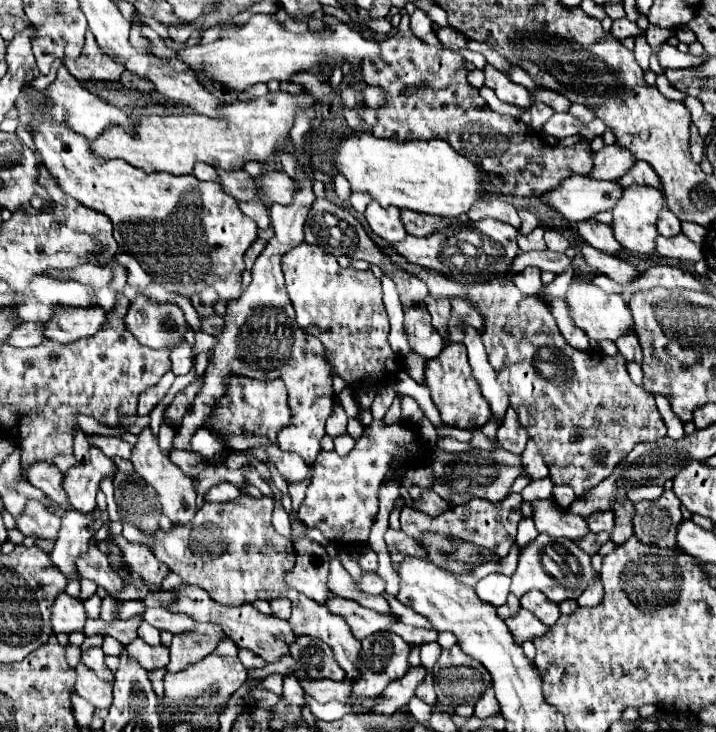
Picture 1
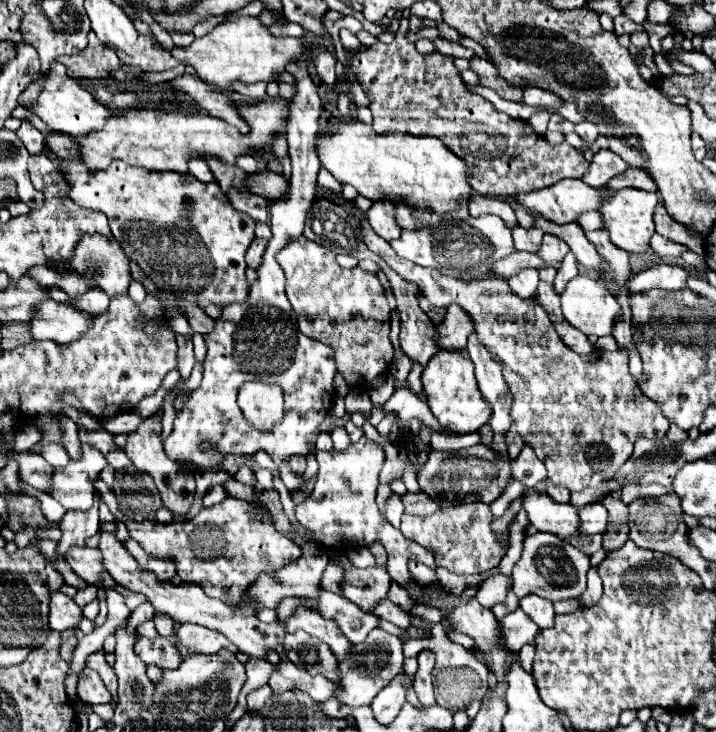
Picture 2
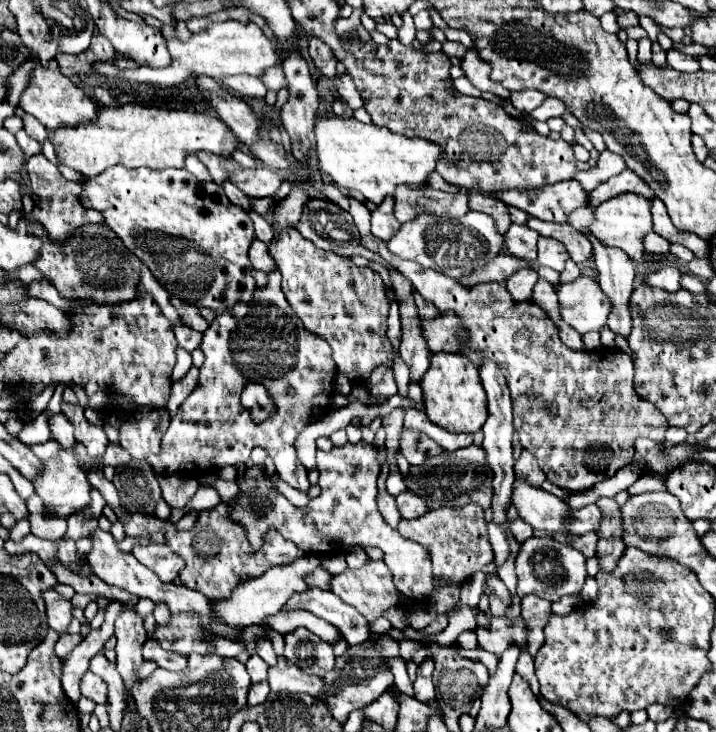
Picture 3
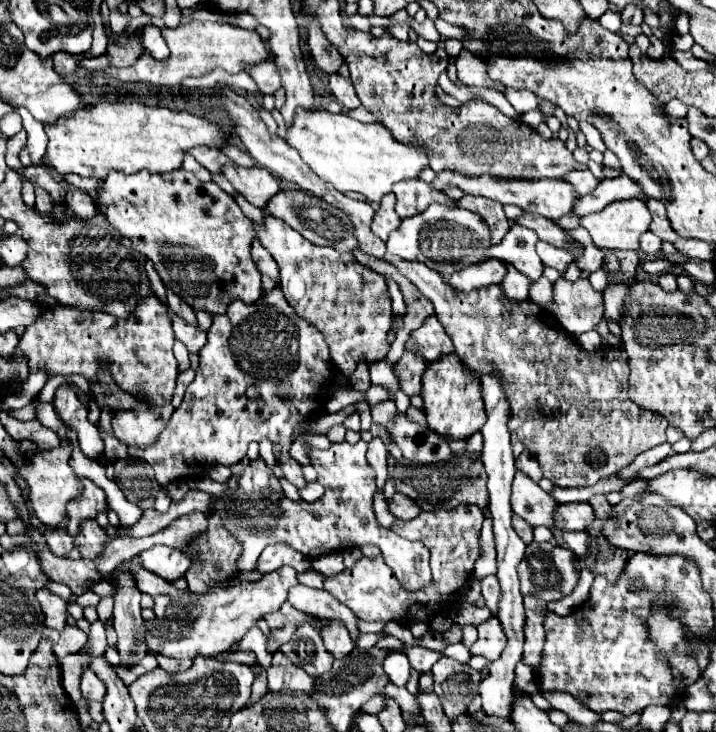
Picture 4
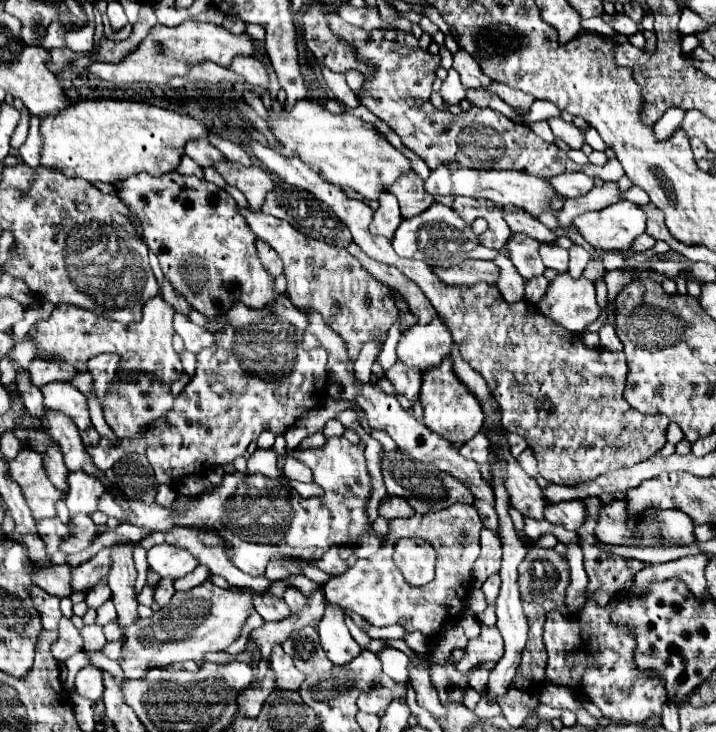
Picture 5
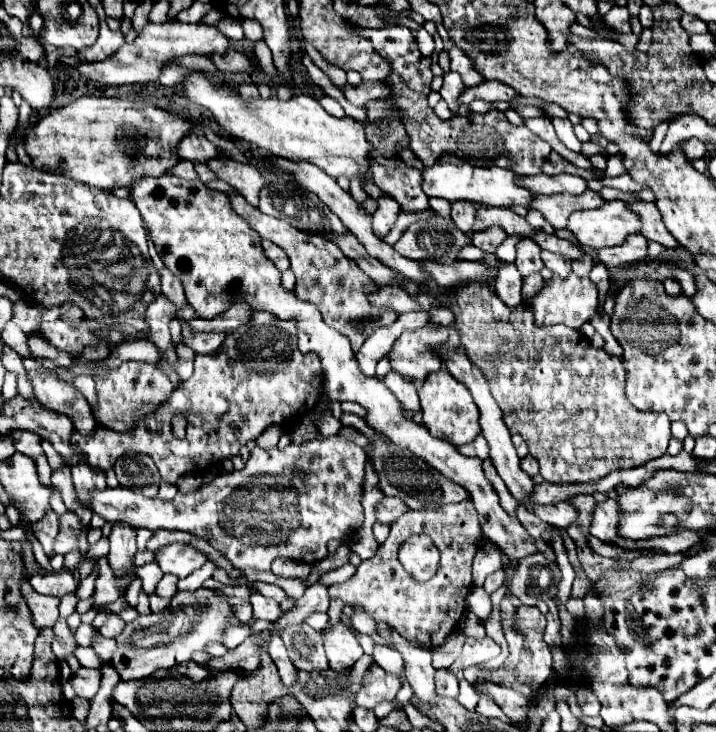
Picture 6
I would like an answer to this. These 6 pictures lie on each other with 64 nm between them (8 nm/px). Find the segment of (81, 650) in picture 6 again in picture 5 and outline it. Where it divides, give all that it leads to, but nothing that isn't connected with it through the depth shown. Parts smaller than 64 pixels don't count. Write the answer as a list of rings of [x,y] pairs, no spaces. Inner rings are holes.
[[[93,653],[87,656],[94,667],[110,672],[114,678],[121,678],[122,682],[126,681],[126,679],[122,677],[123,671],[118,662],[109,659],[103,653]]]

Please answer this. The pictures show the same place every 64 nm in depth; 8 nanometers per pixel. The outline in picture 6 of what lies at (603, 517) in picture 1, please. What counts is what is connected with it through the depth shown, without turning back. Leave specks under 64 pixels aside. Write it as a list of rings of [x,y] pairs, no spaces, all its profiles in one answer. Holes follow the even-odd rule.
[[[558,502],[558,504],[548,504],[548,506],[540,506],[534,512],[540,520],[554,524],[558,528],[568,528],[570,524],[576,522],[578,518],[578,510],[570,504],[570,502]]]

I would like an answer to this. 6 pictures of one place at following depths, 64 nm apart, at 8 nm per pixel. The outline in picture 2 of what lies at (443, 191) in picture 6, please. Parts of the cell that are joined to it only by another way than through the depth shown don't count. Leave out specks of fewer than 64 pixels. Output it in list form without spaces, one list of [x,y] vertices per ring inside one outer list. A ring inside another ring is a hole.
[[[564,178],[554,186],[532,194],[518,194],[514,198],[534,214],[540,214],[556,224],[566,224],[576,222],[580,214],[588,210],[600,210],[602,202],[612,198],[612,194],[614,192],[606,186],[594,188],[578,178]]]

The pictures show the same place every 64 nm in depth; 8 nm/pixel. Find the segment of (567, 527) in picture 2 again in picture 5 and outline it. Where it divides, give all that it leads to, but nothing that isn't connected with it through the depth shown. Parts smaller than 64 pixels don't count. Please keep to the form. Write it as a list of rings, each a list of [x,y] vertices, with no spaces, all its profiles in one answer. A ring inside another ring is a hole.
[[[504,452],[504,456],[508,456],[508,492],[512,508],[526,518],[544,520],[544,510],[550,502],[542,496],[542,488],[518,466],[510,452]]]

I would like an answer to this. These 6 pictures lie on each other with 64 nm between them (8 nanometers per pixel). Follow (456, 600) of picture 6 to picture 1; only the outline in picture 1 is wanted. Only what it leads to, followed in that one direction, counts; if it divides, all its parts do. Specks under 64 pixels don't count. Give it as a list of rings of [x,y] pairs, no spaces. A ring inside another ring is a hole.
[[[518,492],[506,496],[502,502],[472,498],[466,504],[452,506],[448,512],[444,512],[436,518],[424,514],[412,506],[404,506],[400,512],[400,524],[402,524],[404,534],[408,534],[412,538],[418,538],[422,532],[438,532],[438,534],[448,534],[448,536],[470,540],[478,546],[490,548],[492,552],[500,552],[500,556],[506,556],[508,550],[512,548],[514,538],[516,538],[516,526],[522,518],[522,504],[524,504],[524,498]],[[364,572],[362,580],[358,582],[360,590],[366,590],[368,594],[380,594],[384,590],[384,582],[376,572]]]

